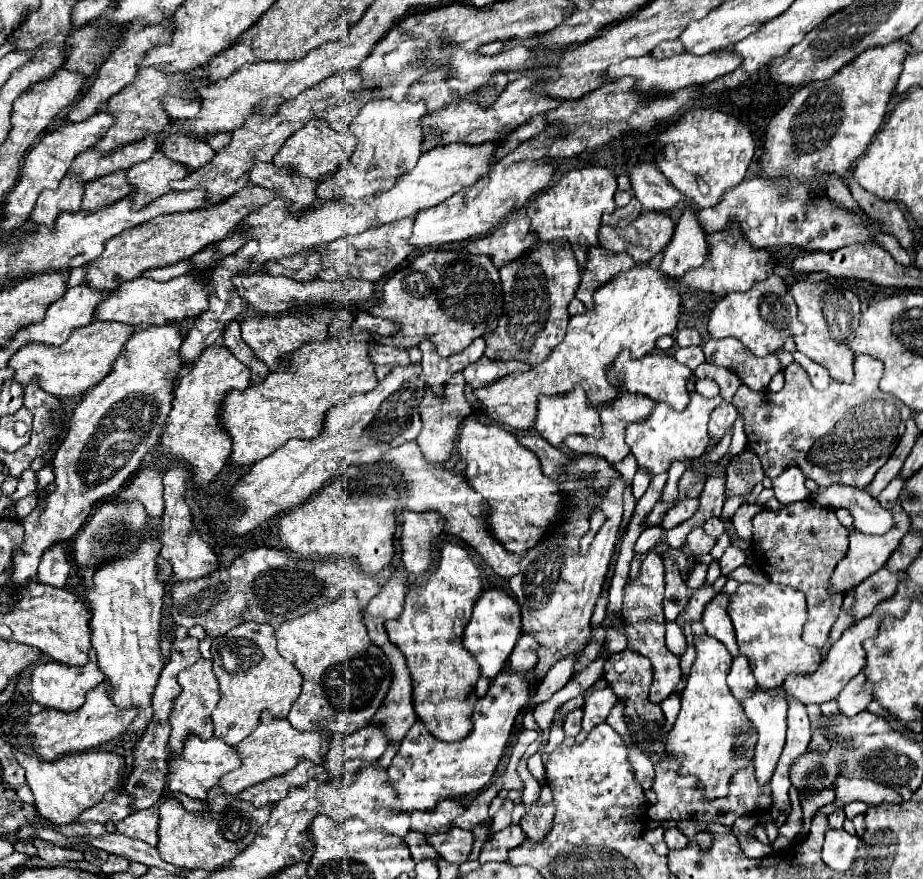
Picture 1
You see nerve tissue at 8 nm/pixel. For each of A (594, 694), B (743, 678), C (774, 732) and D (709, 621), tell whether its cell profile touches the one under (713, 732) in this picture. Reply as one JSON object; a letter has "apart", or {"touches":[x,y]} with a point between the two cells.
{"A":"apart","B":{"touches":[727,682]},"C":{"touches":[752,726]},"D":{"touches":[721,643]}}

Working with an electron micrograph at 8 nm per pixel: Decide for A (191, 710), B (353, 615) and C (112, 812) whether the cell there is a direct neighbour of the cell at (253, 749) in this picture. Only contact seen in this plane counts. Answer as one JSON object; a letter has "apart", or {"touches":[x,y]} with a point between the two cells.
{"A":"apart","B":{"touches":[300,729]},"C":"apart"}

